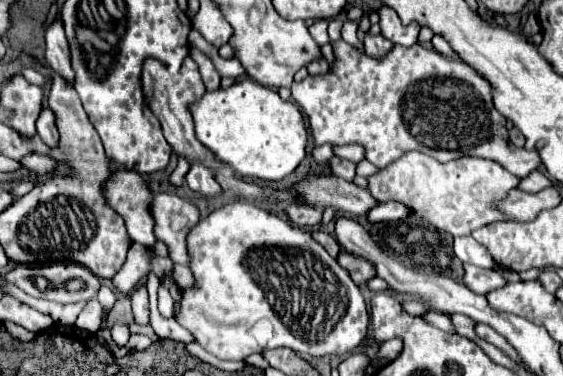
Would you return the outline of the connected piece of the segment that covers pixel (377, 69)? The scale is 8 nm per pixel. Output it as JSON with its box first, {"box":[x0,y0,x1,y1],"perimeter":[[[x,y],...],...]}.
{"box":[292,41,540,177],"perimeter":[[[334,41],[334,63],[324,75],[310,75],[300,83],[292,83],[292,99],[296,105],[308,115],[312,139],[316,147],[326,143],[330,145],[362,145],[364,159],[376,165],[378,169],[388,167],[396,159],[400,159],[408,151],[426,153],[440,163],[470,155],[480,159],[490,159],[500,163],[512,175],[526,177],[532,173],[540,161],[538,153],[530,153],[526,149],[512,147],[508,141],[506,121],[494,109],[490,97],[490,85],[478,77],[470,67],[462,65],[460,61],[452,61],[442,57],[436,51],[424,49],[420,43],[412,47],[394,45],[388,55],[382,59],[372,59],[360,49],[348,45],[346,41]]]}

